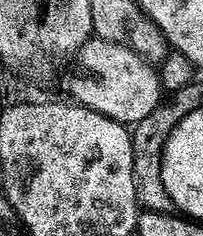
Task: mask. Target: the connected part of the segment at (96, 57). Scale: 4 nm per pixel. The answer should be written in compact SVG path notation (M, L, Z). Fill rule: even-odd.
M99 38L87 40L74 53L72 69L68 72L68 92L83 108L106 114L114 122L133 126L142 121L162 101L162 89L157 69L134 50L118 42Z

